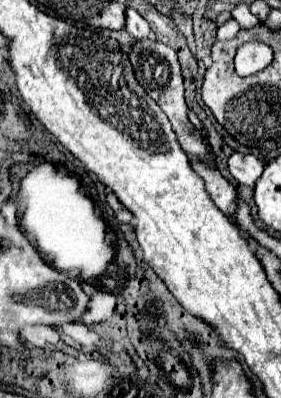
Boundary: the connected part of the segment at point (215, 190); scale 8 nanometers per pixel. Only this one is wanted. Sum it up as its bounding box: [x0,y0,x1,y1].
[188,156,239,218]

